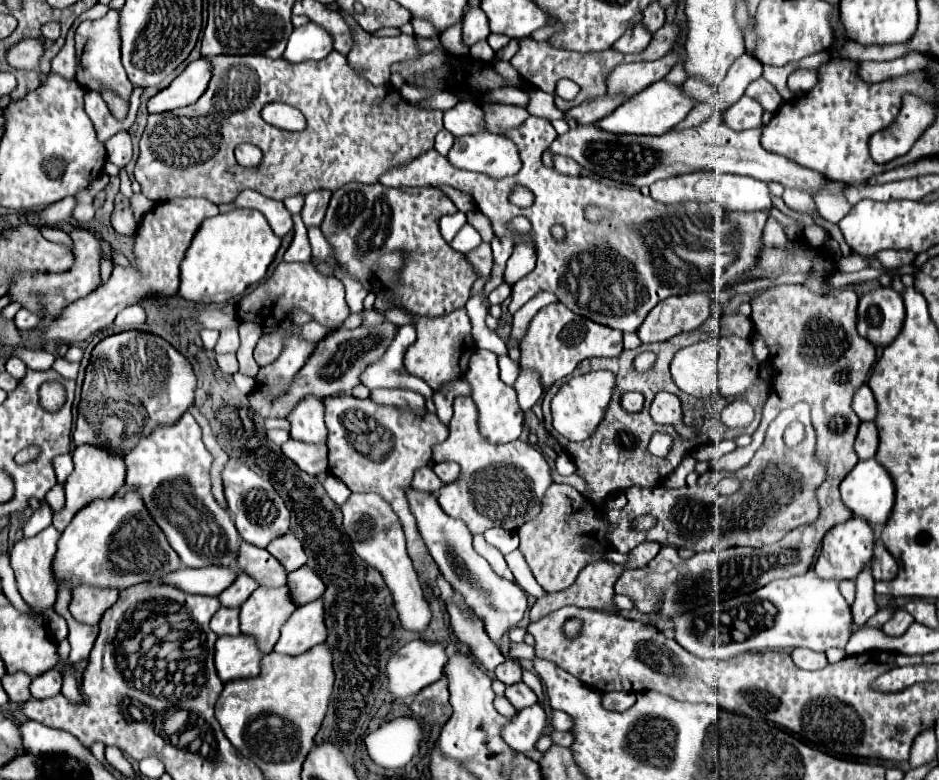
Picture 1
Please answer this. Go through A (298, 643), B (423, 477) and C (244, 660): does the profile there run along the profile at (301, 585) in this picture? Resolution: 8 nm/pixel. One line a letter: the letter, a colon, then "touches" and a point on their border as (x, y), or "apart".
A: touches (308, 602)
B: apart
C: apart

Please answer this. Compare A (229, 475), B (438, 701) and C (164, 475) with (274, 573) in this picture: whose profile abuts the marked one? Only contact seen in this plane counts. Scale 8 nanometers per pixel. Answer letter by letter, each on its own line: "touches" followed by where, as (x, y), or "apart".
A: touches (253, 544)
B: apart
C: touches (237, 553)

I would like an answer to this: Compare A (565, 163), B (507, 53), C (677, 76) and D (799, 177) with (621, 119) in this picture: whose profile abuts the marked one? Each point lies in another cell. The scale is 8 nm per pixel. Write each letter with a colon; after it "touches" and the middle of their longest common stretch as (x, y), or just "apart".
A: apart
B: apart
C: touches (671, 82)
D: touches (630, 133)

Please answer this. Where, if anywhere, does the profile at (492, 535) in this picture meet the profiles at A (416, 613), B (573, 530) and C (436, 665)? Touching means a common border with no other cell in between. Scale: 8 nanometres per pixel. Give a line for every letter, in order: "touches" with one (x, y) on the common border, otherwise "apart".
A: apart
B: touches (518, 538)
C: apart

